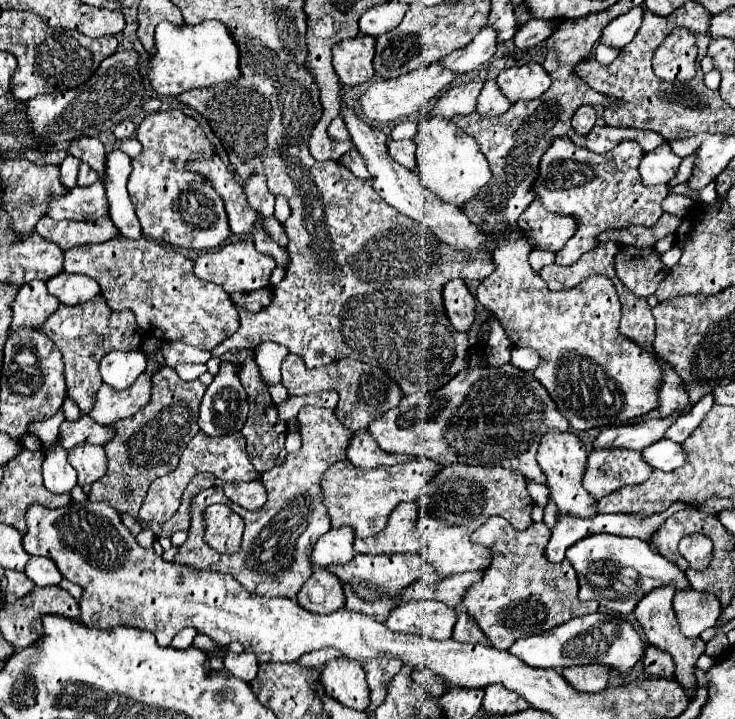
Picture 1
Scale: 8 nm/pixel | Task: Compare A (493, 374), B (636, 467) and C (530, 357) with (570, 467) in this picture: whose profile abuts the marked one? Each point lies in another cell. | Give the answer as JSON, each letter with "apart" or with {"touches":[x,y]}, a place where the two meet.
{"A":{"touches":[539,445]},"B":{"touches":[582,481]},"C":"apart"}

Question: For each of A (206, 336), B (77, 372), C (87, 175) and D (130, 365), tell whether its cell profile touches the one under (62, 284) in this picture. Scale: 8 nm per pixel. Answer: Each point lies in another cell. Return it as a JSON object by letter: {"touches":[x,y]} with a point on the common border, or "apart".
{"A":{"touches":[86,275]},"B":{"touches":[79,302]},"C":"apart","D":"apart"}

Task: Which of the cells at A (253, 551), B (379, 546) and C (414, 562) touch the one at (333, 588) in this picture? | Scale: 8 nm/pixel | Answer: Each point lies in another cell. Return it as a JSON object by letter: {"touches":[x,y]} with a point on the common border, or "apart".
{"A":{"touches":[304,582]},"B":"apart","C":{"touches":[339,582]}}

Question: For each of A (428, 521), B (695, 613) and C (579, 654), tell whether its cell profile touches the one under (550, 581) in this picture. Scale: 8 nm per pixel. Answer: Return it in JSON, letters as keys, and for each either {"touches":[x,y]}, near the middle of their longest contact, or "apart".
{"A":{"touches":[484,545]},"B":"apart","C":{"touches":[552,627]}}

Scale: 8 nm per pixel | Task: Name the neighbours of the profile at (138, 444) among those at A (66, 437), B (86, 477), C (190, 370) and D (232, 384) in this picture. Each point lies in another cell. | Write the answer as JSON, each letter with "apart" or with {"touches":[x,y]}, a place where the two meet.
{"A":{"touches":[112,436]},"B":{"touches":[106,464]},"C":{"touches":[184,379]},"D":{"touches":[198,410]}}

